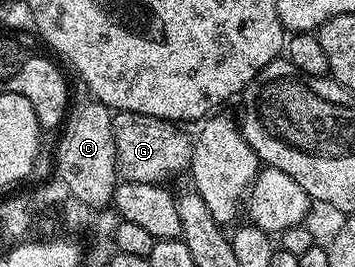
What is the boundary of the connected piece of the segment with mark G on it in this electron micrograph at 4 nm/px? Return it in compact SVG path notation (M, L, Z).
M129 110L114 113L111 118L113 143L117 153L118 171L131 182L157 182L173 178L188 171L193 155L194 139L184 134L180 125L164 122L146 114L133 114Z

